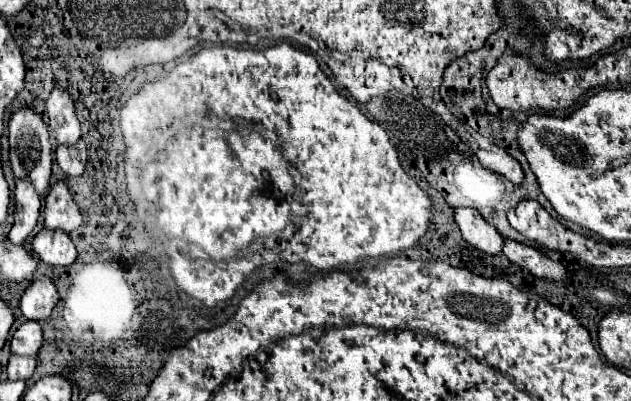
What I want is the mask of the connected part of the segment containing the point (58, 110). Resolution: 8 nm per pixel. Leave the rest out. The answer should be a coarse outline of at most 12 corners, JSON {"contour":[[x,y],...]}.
{"contour":[[54,85],[46,101],[50,133],[60,145],[80,139],[72,97]]}

